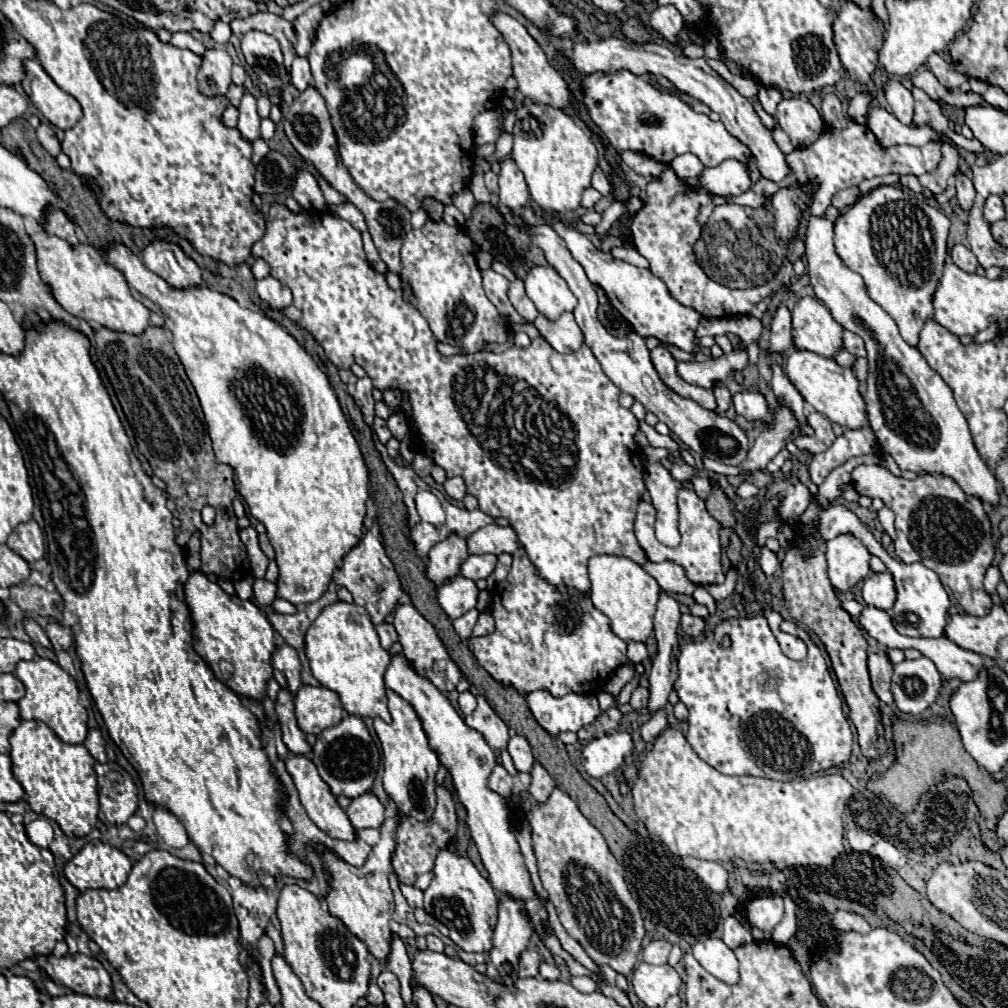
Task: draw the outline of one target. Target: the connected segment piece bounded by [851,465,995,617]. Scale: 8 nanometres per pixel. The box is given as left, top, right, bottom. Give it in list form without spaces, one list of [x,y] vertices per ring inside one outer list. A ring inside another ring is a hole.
[[[859,465],[851,473],[853,487],[859,495],[879,497],[895,513],[895,553],[901,561],[919,561],[933,569],[941,583],[949,587],[967,615],[983,617],[991,611],[993,601],[983,587],[987,567],[995,557],[991,523],[979,499],[969,497],[945,475],[917,475],[915,481],[895,477],[881,465]]]

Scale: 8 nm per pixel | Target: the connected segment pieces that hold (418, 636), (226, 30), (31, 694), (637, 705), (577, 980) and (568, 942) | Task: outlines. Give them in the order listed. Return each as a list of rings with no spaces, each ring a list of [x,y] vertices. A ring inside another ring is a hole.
[[[399,605],[395,609],[395,621],[393,621],[397,633],[399,633],[399,643],[403,645],[403,655],[411,661],[411,665],[415,667],[415,671],[423,677],[427,677],[439,691],[447,693],[453,691],[457,681],[463,677],[459,667],[451,661],[447,649],[443,647],[441,639],[437,637],[435,629],[431,623],[427,623],[427,619],[423,619],[423,615],[419,615],[419,611],[413,605]]]
[[[221,21],[215,23],[215,27],[213,27],[213,31],[211,31],[211,37],[213,37],[215,43],[227,43],[231,36],[231,27],[229,27],[227,23],[221,23]]]
[[[41,657],[19,661],[15,675],[25,685],[25,697],[17,703],[21,709],[21,719],[37,719],[47,723],[65,743],[83,743],[87,737],[87,711],[79,705],[79,689],[75,679],[55,661]]]
[[[637,687],[637,689],[633,691],[633,695],[631,695],[629,705],[631,705],[633,709],[641,709],[641,707],[645,707],[645,705],[647,705],[647,697],[649,697],[647,687]]]
[[[577,976],[571,978],[572,985],[582,993],[592,993],[597,990],[597,984],[588,976]]]
[[[549,901],[547,903],[547,913],[549,913],[549,923],[551,923],[551,927],[553,927],[553,931],[555,931],[555,935],[557,935],[557,939],[561,941],[561,947],[567,951],[567,953],[571,953],[583,967],[587,967],[587,969],[593,969],[593,971],[599,971],[599,967],[587,957],[587,953],[583,951],[583,947],[573,939],[573,937],[569,937],[567,935],[567,931],[563,929],[563,925],[559,923],[559,917],[557,917],[557,913],[555,913],[555,905]]]

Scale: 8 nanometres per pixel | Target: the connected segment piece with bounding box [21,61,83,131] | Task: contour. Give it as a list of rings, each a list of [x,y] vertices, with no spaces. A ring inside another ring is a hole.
[[[25,61],[25,79],[21,87],[35,103],[39,113],[57,129],[71,129],[83,117],[79,101],[57,87],[57,83],[45,73],[39,61]]]

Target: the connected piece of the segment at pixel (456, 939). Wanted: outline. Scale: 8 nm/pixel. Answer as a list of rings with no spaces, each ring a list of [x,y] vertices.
[[[449,849],[439,851],[433,873],[435,877],[425,891],[423,907],[427,911],[427,923],[435,925],[441,935],[449,937],[459,949],[467,953],[489,953],[493,947],[491,937],[497,921],[493,917],[493,909],[497,909],[497,895],[491,883],[481,877],[471,859],[457,857]]]

